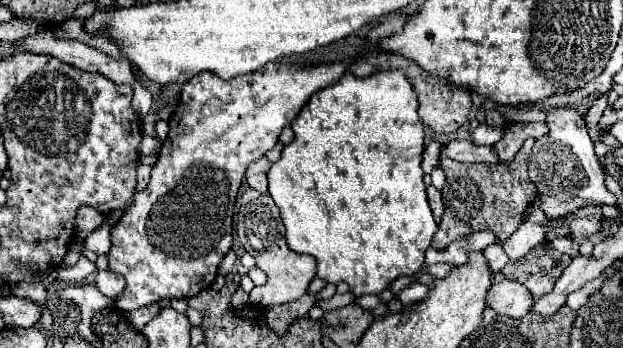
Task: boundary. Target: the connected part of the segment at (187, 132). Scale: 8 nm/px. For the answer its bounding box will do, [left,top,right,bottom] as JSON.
[108,59,348,311]

